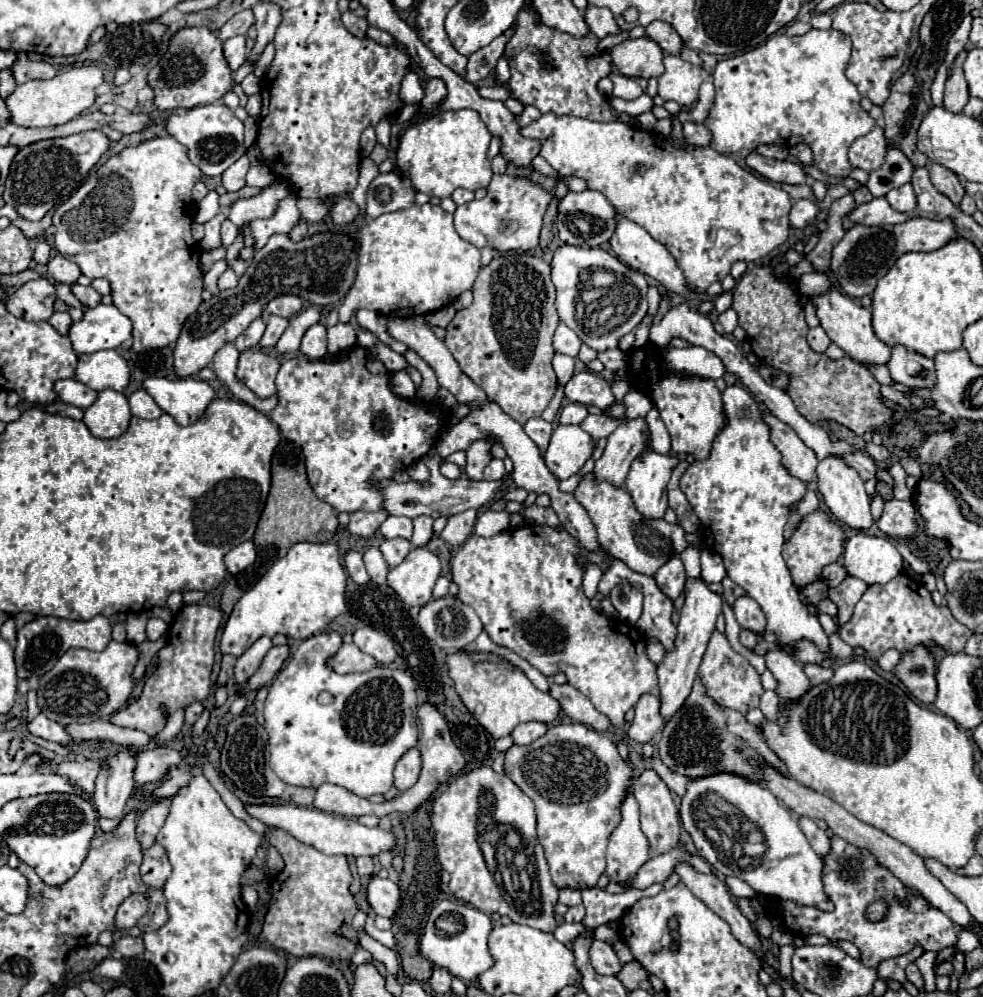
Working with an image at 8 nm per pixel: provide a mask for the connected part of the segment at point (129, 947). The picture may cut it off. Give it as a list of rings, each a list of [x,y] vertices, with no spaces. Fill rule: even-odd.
[[[122,936],[118,942],[114,942],[112,946],[112,952],[116,956],[126,956],[126,958],[132,958],[136,954],[142,954],[144,952],[144,942],[142,942],[142,936],[134,938],[134,936]]]

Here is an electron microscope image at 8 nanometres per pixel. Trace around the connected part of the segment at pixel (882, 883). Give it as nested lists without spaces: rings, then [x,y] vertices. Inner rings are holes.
[[[832,836],[830,838],[830,852],[828,856],[822,858],[824,862],[824,870],[822,870],[822,882],[824,882],[824,892],[828,894],[828,898],[832,900],[834,904],[834,910],[832,912],[820,912],[818,908],[808,908],[808,906],[800,906],[792,900],[778,900],[778,914],[780,914],[780,924],[790,930],[792,934],[802,934],[802,936],[808,936],[810,934],[824,934],[826,938],[830,940],[848,940],[852,944],[856,944],[862,952],[862,962],[866,966],[878,966],[882,960],[888,960],[888,958],[894,958],[894,956],[900,956],[900,954],[906,954],[910,952],[914,946],[922,946],[924,950],[932,950],[932,952],[938,952],[942,948],[952,948],[956,946],[958,942],[958,934],[954,932],[954,922],[944,914],[940,912],[938,908],[930,906],[924,898],[914,898],[906,892],[906,886],[884,866],[878,864],[878,860],[864,848],[858,848],[854,844],[848,844],[846,840],[842,840],[840,836]],[[876,900],[884,900],[888,910],[886,910],[886,916],[884,920],[876,920],[876,922],[870,922],[866,918],[866,908],[876,902]]]

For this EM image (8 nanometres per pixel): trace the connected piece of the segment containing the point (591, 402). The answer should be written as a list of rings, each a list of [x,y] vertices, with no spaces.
[[[590,370],[574,374],[564,386],[564,394],[570,402],[580,402],[584,406],[598,406],[600,410],[610,408],[614,404],[610,384]]]

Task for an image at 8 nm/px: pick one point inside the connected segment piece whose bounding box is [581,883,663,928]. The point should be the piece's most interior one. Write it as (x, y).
(601, 907)

